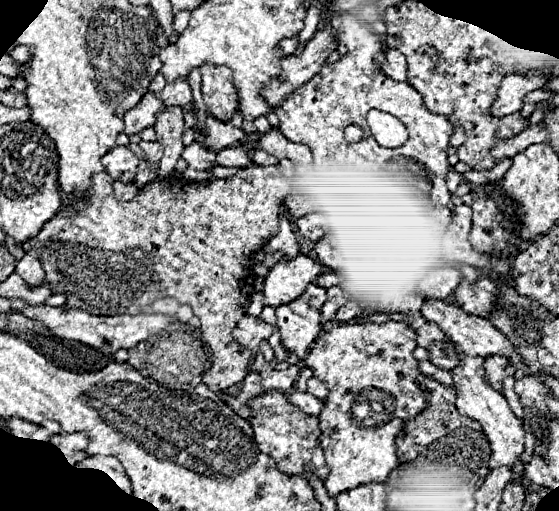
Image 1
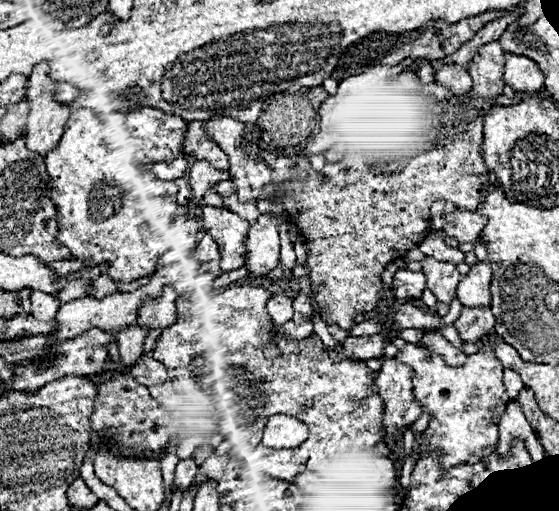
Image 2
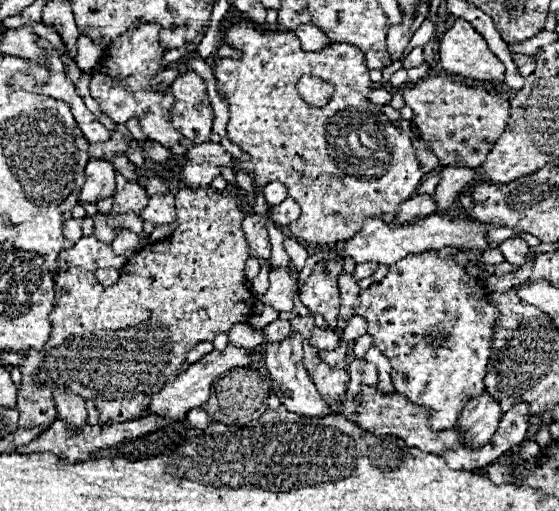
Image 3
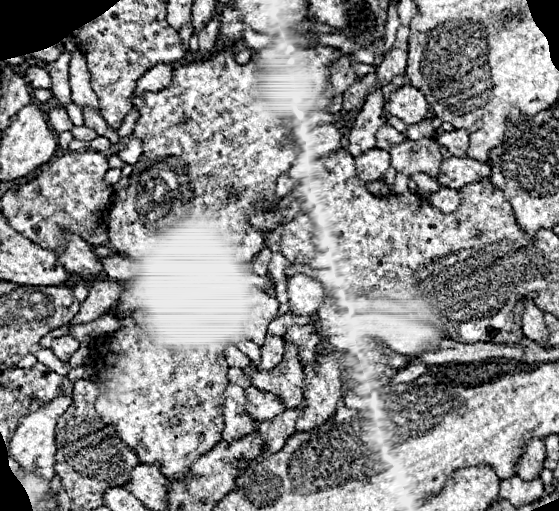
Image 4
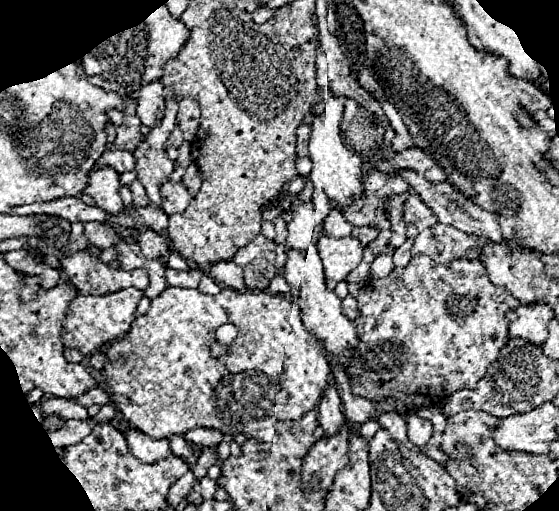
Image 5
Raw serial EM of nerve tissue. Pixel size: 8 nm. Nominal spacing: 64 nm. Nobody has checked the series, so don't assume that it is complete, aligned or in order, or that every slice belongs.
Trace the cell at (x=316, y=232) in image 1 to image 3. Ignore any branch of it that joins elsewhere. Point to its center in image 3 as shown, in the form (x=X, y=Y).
(x=288, y=212)

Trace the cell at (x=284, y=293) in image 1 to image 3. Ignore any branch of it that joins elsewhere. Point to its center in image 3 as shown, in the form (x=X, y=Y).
(x=283, y=283)

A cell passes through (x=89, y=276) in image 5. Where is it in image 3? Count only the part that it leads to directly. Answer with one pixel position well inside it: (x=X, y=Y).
(x=192, y=115)

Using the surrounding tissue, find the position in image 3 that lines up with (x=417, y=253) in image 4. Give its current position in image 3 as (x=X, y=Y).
(x=152, y=314)

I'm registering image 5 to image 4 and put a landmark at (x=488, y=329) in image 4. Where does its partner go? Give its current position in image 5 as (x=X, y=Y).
(x=297, y=43)

